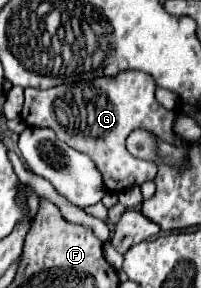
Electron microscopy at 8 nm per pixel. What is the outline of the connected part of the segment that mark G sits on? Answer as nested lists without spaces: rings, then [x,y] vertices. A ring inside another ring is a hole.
[[[134,70],[122,72],[114,78],[96,78],[84,84],[62,84],[48,90],[26,88],[26,100],[20,116],[28,126],[46,126],[56,132],[58,140],[88,154],[102,172],[104,186],[110,192],[120,192],[132,184],[154,180],[158,171],[154,163],[134,158],[126,152],[124,140],[132,130],[144,128],[168,142],[174,140],[172,110],[166,110],[156,102],[154,90],[154,80],[144,72]]]

